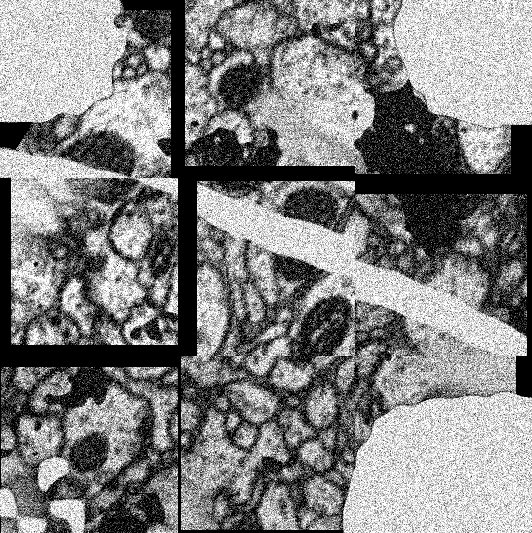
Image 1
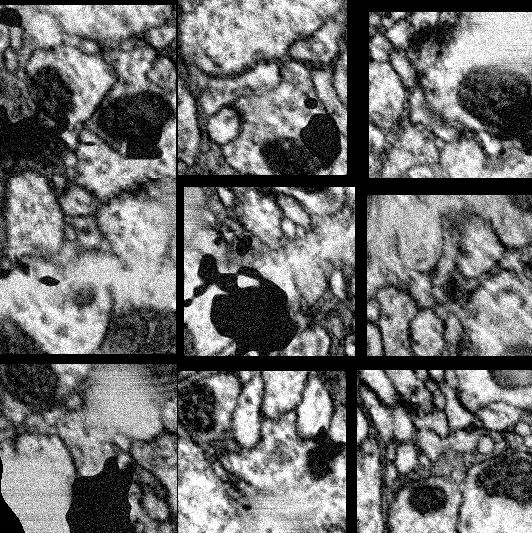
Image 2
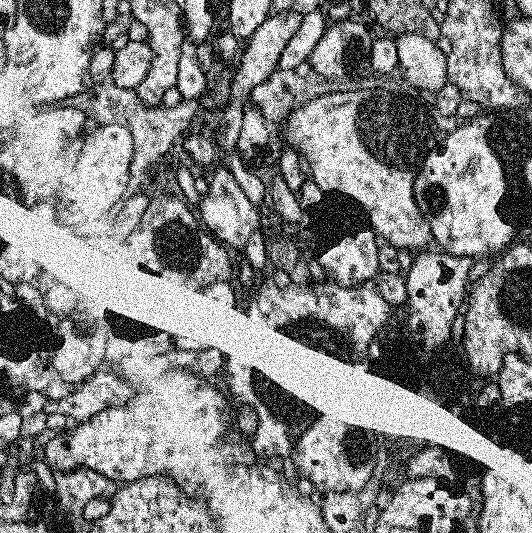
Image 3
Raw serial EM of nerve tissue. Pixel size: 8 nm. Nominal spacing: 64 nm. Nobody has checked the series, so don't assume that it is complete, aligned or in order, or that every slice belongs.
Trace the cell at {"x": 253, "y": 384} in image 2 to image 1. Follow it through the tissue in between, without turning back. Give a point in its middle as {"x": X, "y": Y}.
{"x": 312, "y": 452}

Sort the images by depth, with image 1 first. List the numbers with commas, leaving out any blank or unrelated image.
1, 3, 2

